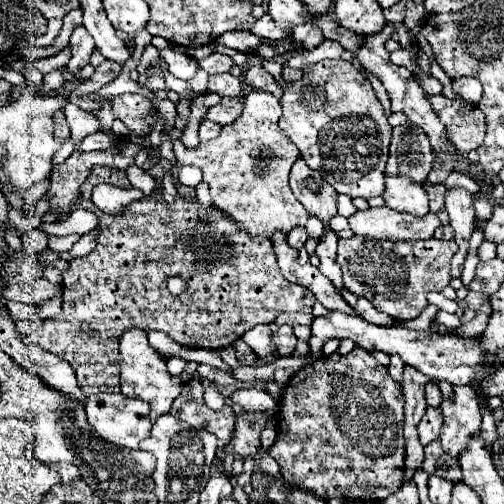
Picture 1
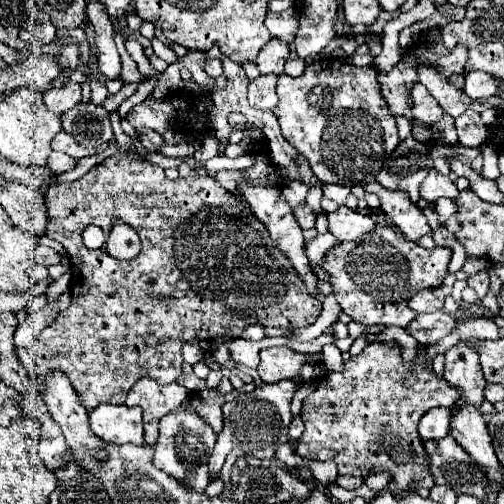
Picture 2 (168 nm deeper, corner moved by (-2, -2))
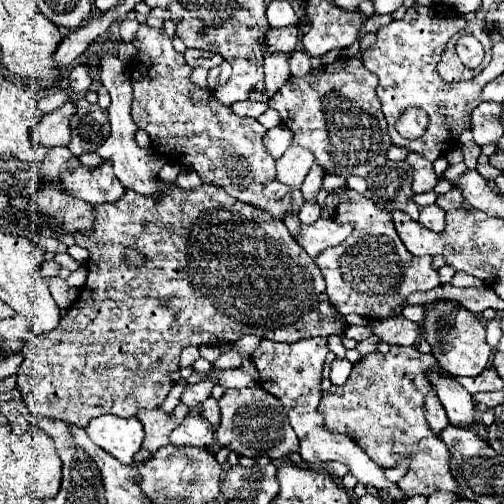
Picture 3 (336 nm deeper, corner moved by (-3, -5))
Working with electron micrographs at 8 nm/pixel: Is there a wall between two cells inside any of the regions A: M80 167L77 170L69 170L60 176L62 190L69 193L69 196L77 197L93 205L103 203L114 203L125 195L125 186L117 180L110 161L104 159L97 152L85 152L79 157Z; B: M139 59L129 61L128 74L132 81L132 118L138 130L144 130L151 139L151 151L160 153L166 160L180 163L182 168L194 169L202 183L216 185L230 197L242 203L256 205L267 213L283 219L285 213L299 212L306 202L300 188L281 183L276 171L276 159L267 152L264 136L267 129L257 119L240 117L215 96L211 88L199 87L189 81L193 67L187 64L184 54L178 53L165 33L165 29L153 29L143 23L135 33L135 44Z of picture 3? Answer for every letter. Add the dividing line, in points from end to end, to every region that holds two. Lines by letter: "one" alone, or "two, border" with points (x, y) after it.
A: two, border (104, 162), (93, 169), (80, 166)
B: one

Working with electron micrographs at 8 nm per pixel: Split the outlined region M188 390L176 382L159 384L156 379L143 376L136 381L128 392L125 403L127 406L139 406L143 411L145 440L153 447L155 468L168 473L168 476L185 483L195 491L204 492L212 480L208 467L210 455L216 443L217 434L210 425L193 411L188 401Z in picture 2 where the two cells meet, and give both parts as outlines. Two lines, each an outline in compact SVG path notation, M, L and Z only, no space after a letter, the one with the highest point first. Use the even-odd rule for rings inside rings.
M147 375L136 381L128 392L125 403L130 407L139 406L143 411L147 445L153 447L156 444L160 419L176 411L181 404L187 403L188 394L184 385L176 382L163 385Z
M181 404L176 411L160 419L159 435L156 444L153 444L152 464L180 483L185 483L195 491L204 492L212 480L208 462L216 439L217 434L210 425L189 404Z

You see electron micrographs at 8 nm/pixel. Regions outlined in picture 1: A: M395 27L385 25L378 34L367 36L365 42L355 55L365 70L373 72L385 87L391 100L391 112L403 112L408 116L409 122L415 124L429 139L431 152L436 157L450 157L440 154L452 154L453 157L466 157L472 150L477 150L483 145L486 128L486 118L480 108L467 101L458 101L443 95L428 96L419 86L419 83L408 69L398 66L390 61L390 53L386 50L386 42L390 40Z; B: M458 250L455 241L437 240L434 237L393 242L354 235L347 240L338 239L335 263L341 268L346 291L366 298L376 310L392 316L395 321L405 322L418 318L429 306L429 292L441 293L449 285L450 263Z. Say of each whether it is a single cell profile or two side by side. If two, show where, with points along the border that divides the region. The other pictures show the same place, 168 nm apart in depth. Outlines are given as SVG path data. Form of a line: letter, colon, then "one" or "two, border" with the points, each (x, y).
A: two, border (428, 96), (428, 101), (445, 126), (448, 137), (456, 149), (456, 156)
B: one

